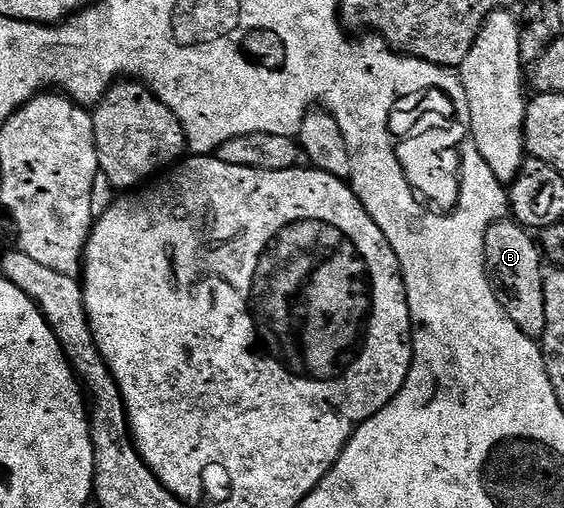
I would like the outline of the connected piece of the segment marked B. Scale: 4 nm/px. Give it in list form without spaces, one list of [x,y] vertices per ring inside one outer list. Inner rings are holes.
[[[512,218],[487,229],[485,238],[485,271],[489,274],[489,283],[493,286],[499,305],[515,321],[515,325],[529,339],[540,340],[547,329],[547,301],[545,300],[545,272],[541,267],[543,256],[538,240],[533,239],[528,230]]]

